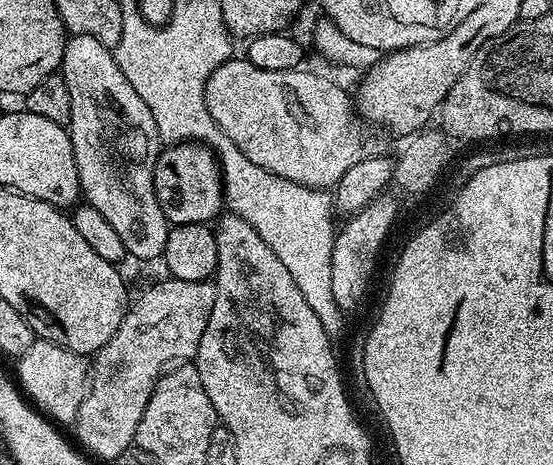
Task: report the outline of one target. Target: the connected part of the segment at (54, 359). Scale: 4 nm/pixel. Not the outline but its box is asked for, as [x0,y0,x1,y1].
[18,338,89,424]

